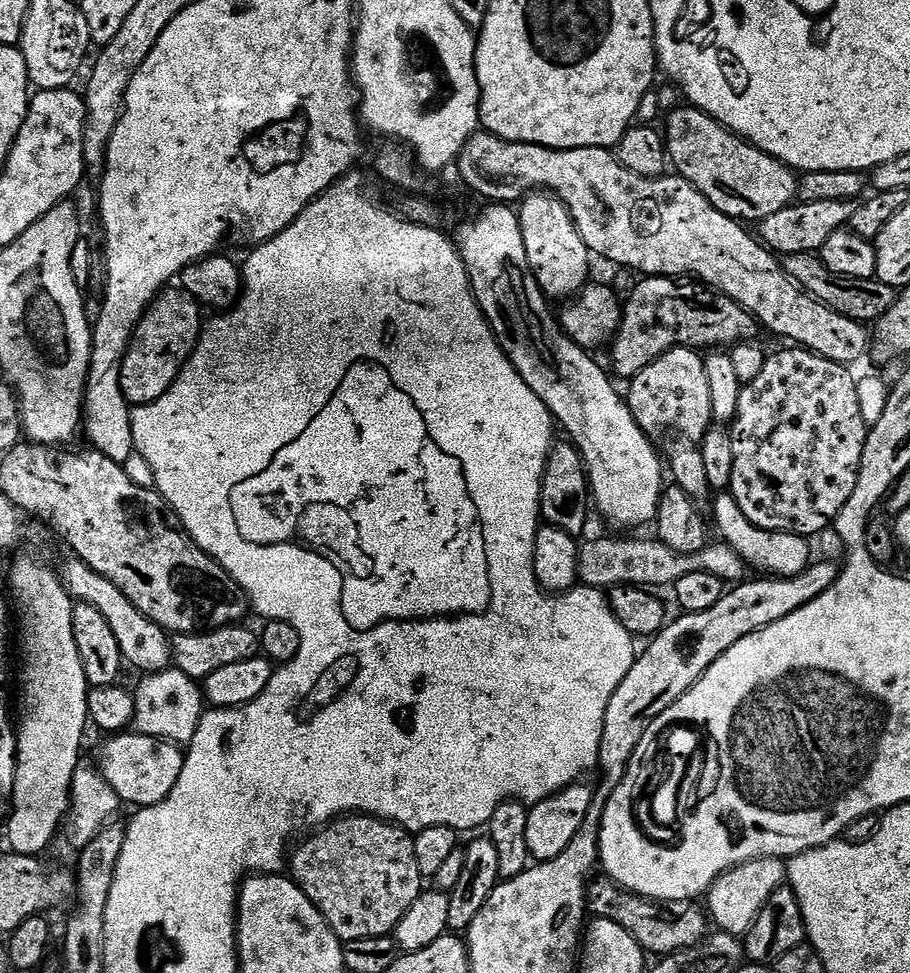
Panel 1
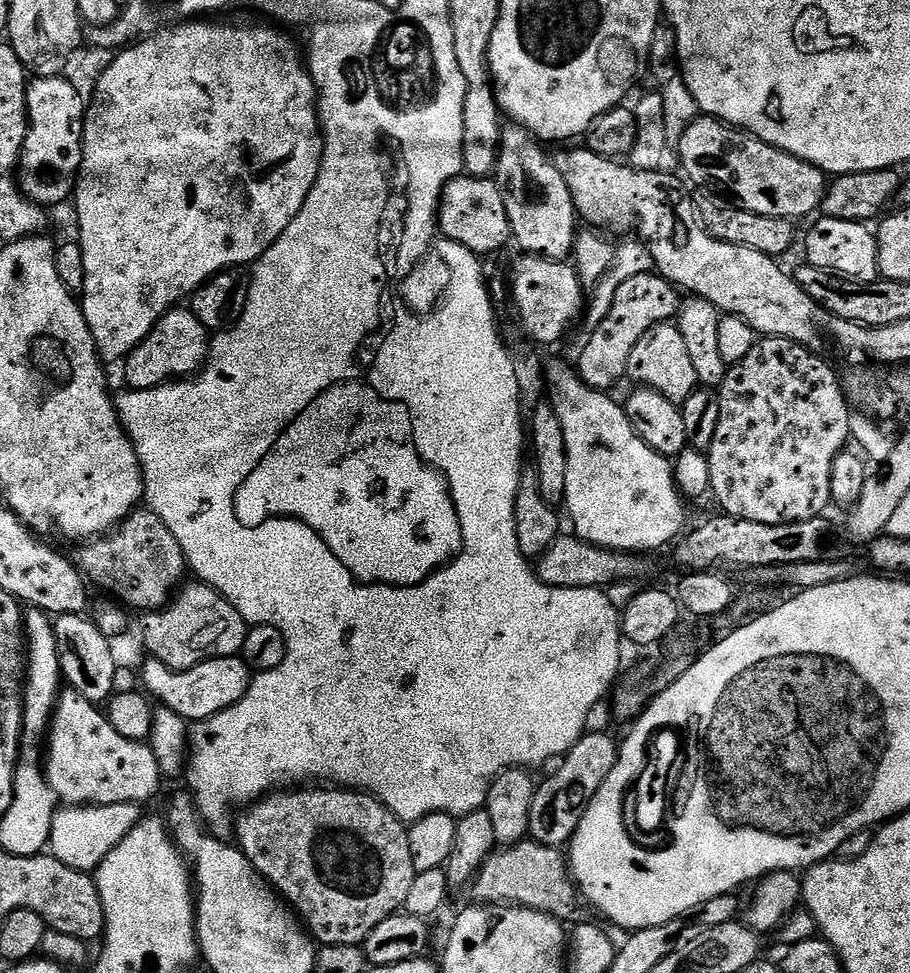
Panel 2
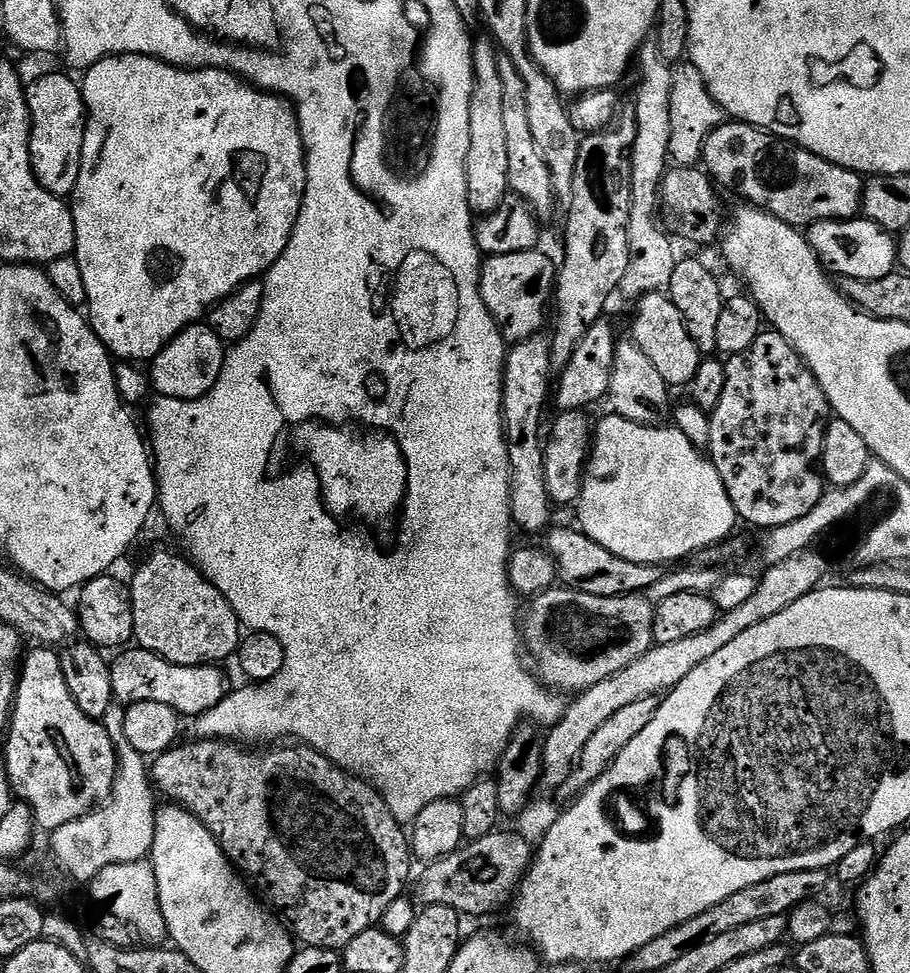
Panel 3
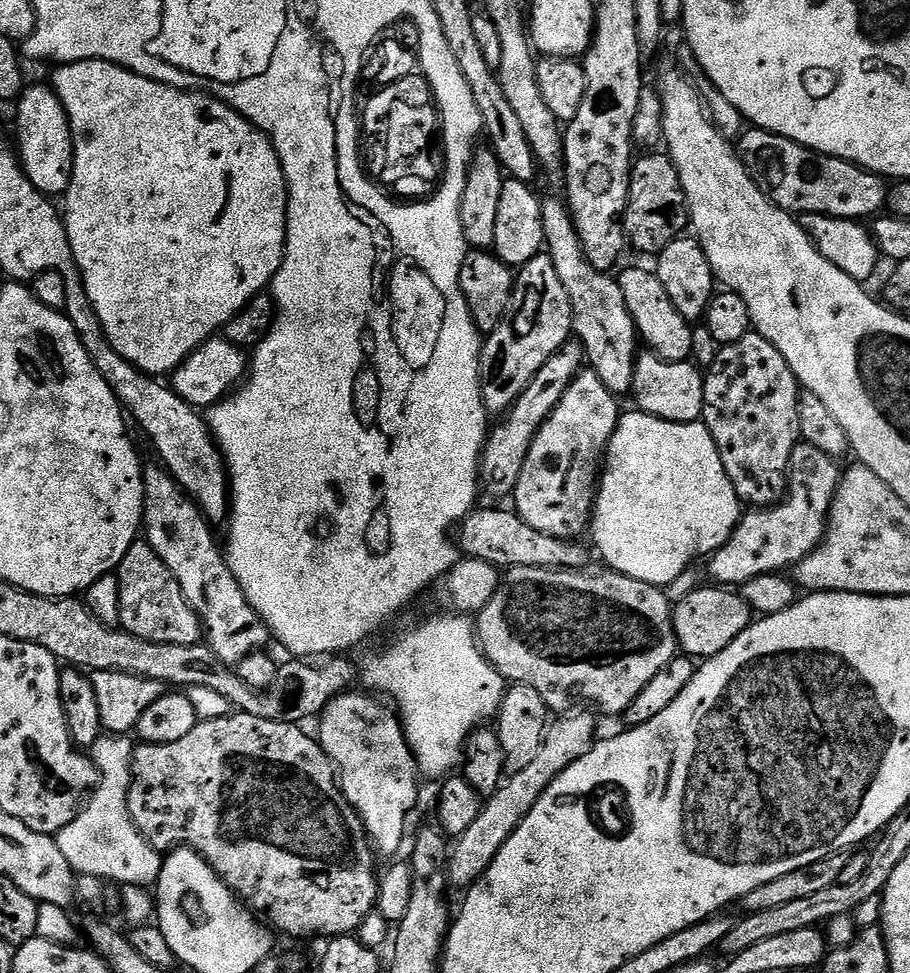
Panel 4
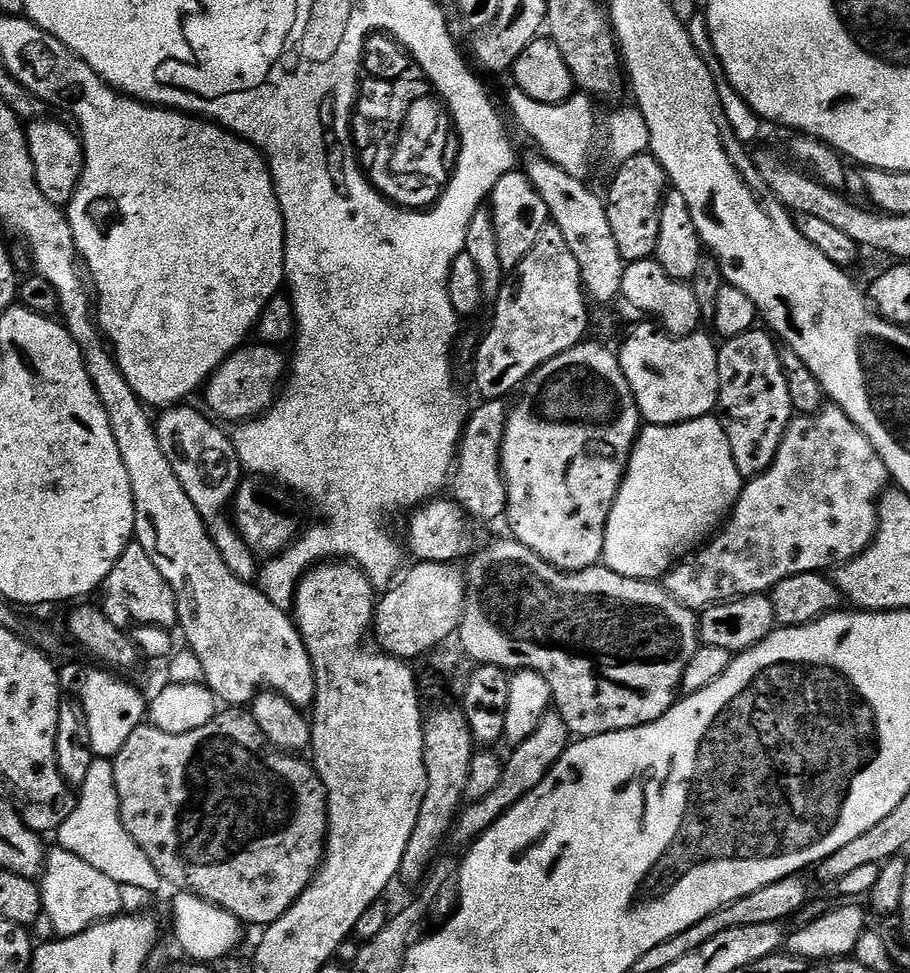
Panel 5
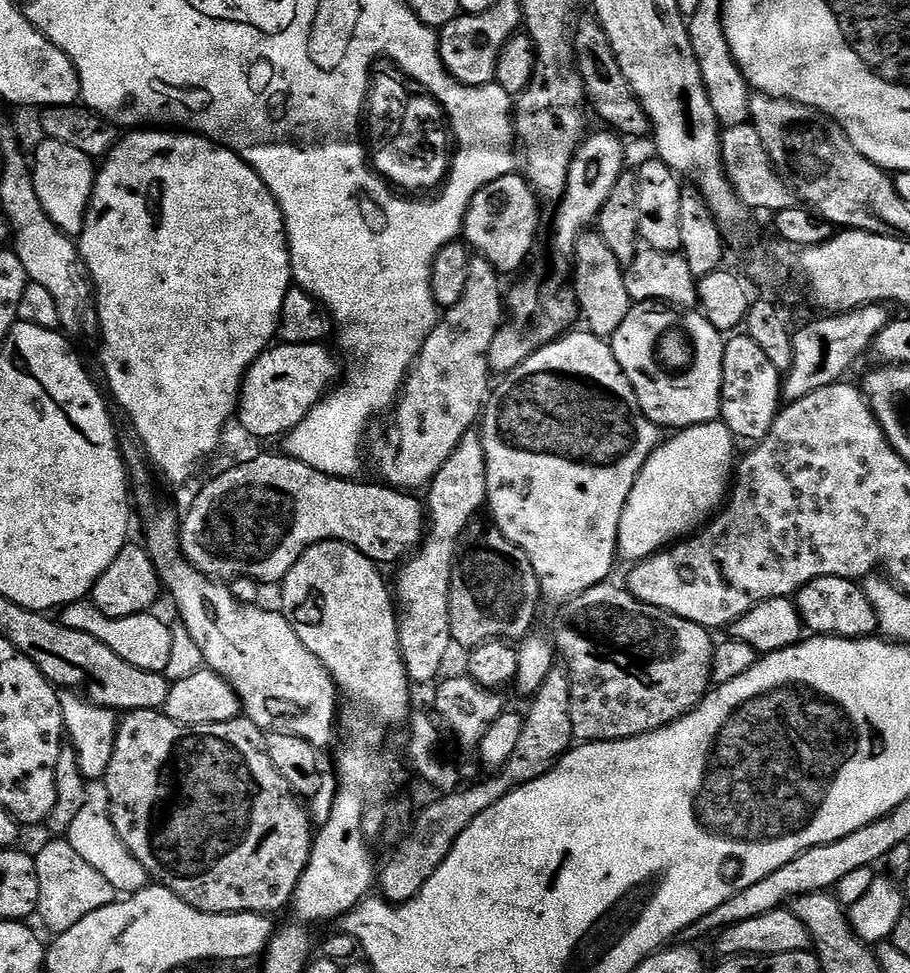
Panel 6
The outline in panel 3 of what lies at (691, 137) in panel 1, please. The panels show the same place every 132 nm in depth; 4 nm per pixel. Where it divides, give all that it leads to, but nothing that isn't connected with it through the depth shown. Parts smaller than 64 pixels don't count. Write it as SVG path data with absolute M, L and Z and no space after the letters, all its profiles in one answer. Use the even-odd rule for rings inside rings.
M725 122L717 126L704 143L702 164L707 175L721 189L733 188L744 199L741 201L768 212L797 230L816 224L819 220L851 220L861 211L864 202L861 173L852 172L834 162L826 162L826 158L818 158L818 154L797 148L791 142L782 142L779 136L773 136L771 132L755 128L752 124Z

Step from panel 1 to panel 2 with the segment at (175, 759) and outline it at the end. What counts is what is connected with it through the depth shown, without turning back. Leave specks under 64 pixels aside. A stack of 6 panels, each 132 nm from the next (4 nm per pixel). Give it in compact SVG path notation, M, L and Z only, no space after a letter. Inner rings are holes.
M71 690L61 695L46 736L46 775L57 801L68 806L139 806L159 794L162 781L160 758L153 745L122 738L97 705Z

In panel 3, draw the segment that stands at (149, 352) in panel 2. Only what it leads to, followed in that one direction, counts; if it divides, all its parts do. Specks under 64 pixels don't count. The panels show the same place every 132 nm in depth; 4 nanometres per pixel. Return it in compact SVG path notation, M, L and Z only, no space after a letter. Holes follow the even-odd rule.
M197 322L184 328L150 362L150 388L157 397L169 396L179 400L197 400L212 389L222 374L224 365L225 341L214 334L207 323Z

